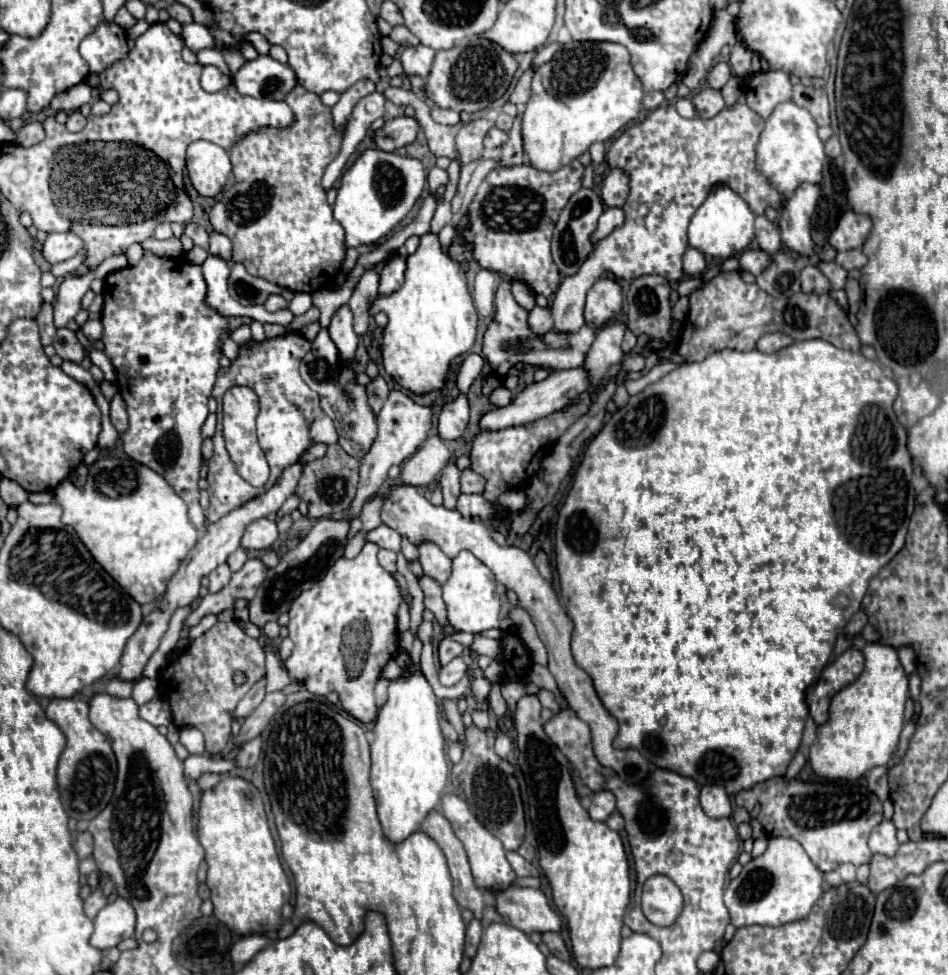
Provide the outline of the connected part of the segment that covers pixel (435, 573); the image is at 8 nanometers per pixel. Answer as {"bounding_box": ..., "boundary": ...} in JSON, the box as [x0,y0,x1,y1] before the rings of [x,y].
{"bounding_box":[418,540,452,584],"boundary":[[[426,540],[426,544],[418,544],[418,560],[422,564],[422,570],[436,578],[440,584],[444,584],[452,572],[452,560],[436,546]]]}

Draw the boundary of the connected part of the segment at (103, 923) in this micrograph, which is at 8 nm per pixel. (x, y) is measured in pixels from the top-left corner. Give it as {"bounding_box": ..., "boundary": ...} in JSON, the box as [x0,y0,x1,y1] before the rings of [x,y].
{"bounding_box":[90,898,136,950],"boundary":[[[116,898],[114,902],[106,904],[102,912],[94,918],[94,934],[90,938],[90,944],[98,950],[114,948],[122,938],[134,936],[134,924],[136,916],[128,900]]]}

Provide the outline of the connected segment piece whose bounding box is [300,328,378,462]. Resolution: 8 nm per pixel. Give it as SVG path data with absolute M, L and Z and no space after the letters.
M320 328L318 336L312 342L312 350L304 356L300 364L300 376L320 396L320 408L326 416L332 418L342 450L362 462L364 454L372 448L376 440L376 414L366 400L366 386L356 382L356 372L352 364L342 364L342 360L338 360L338 348L334 348L334 342L330 340L326 328Z

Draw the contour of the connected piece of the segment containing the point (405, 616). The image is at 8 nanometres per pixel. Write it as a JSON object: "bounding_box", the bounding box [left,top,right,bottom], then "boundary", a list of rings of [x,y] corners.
{"bounding_box":[396,600,410,632],"boundary":[[[402,600],[396,618],[398,618],[398,632],[404,632],[404,630],[410,628],[410,612],[408,612],[408,604],[406,604],[406,600]]]}

